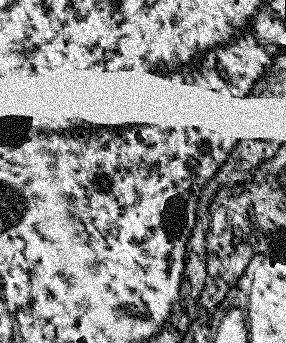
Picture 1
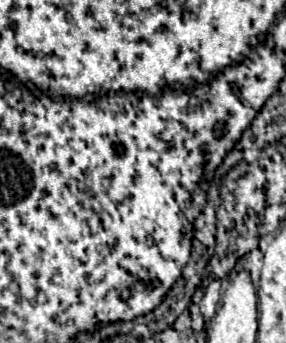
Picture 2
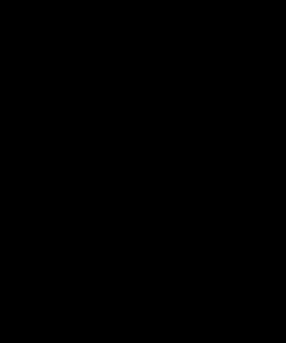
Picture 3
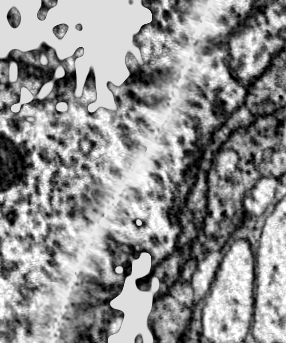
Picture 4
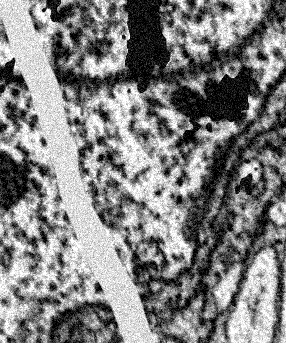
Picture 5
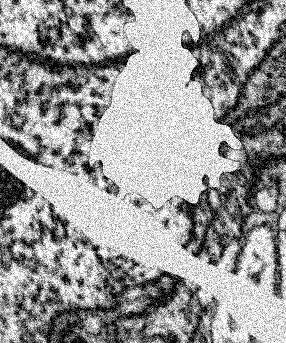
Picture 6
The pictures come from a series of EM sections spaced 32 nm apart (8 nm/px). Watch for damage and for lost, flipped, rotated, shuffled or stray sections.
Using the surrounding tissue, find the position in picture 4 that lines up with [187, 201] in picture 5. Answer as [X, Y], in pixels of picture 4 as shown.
[169, 185]

